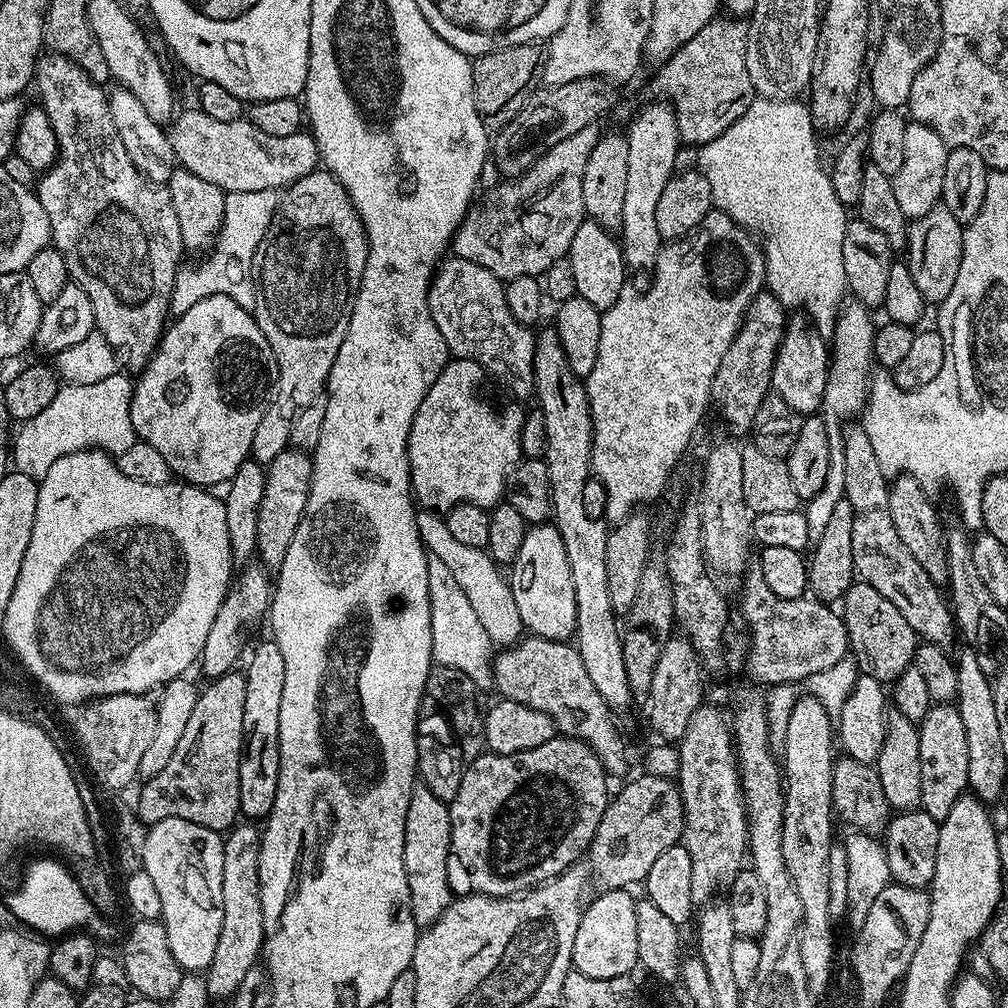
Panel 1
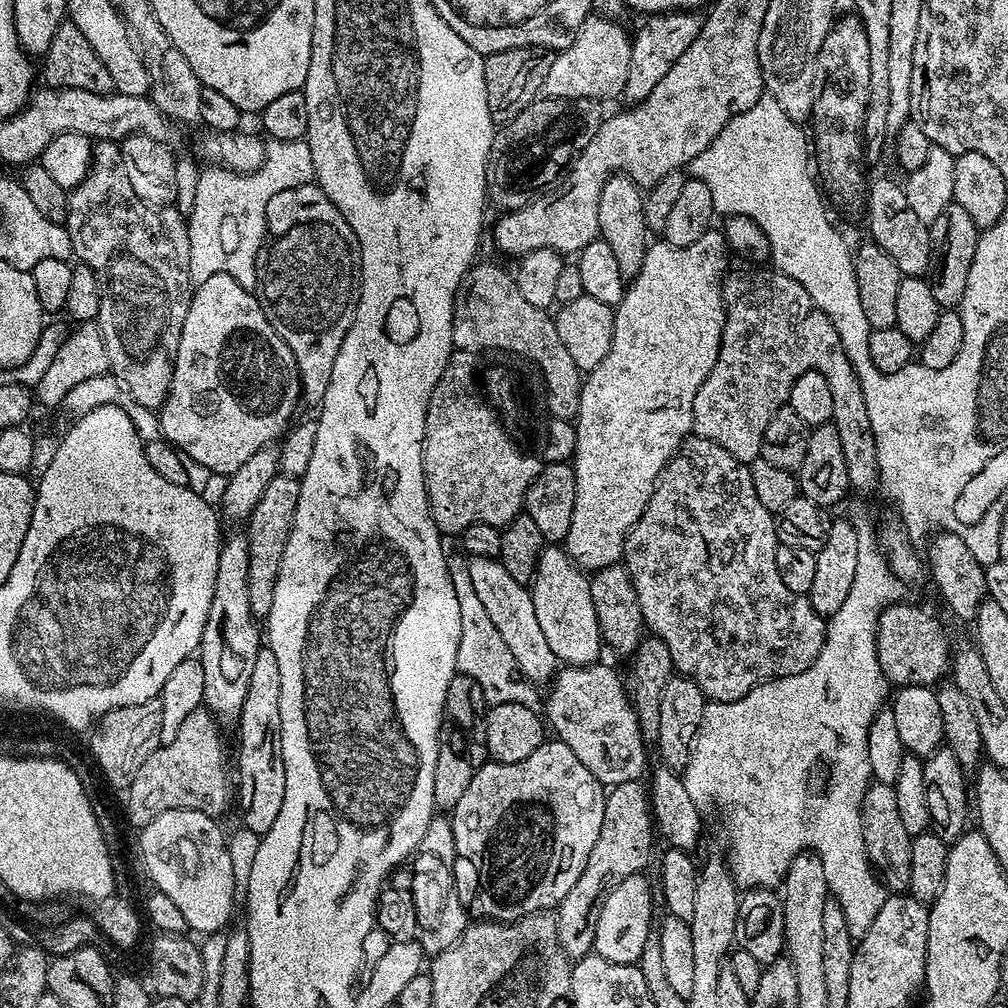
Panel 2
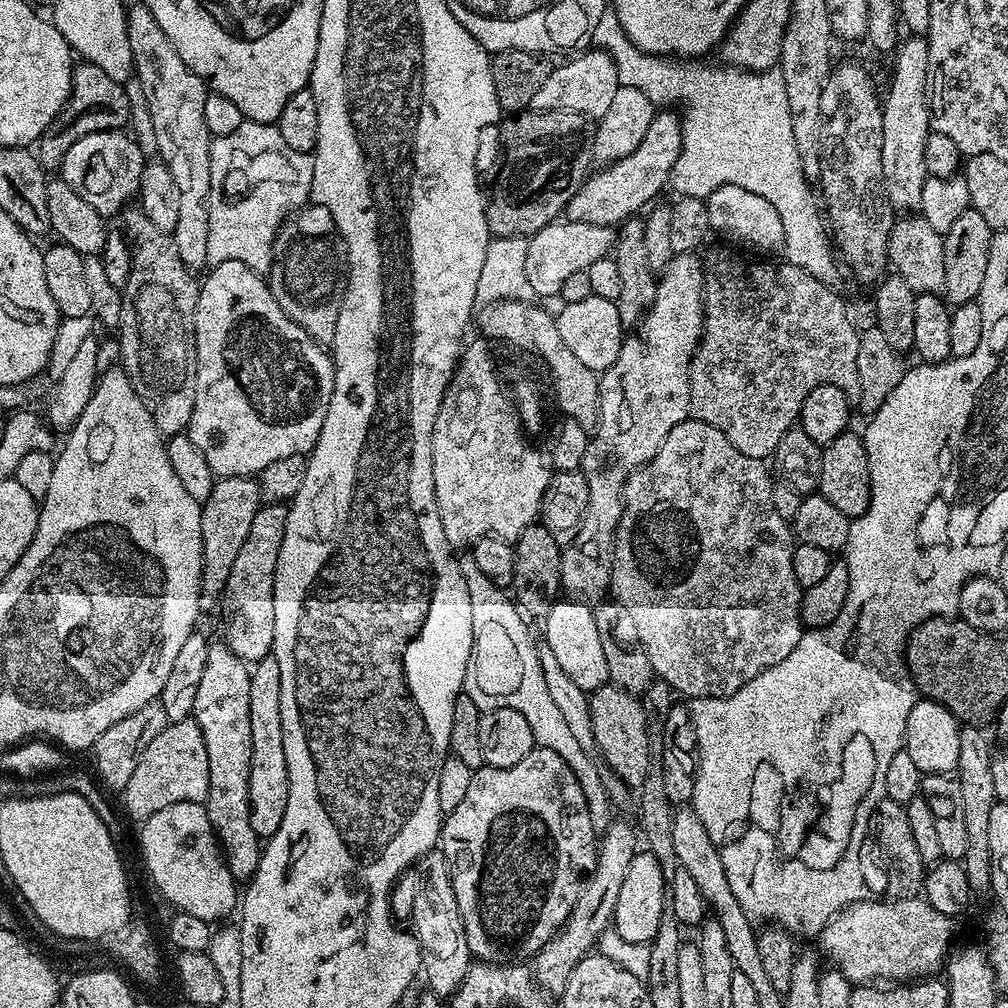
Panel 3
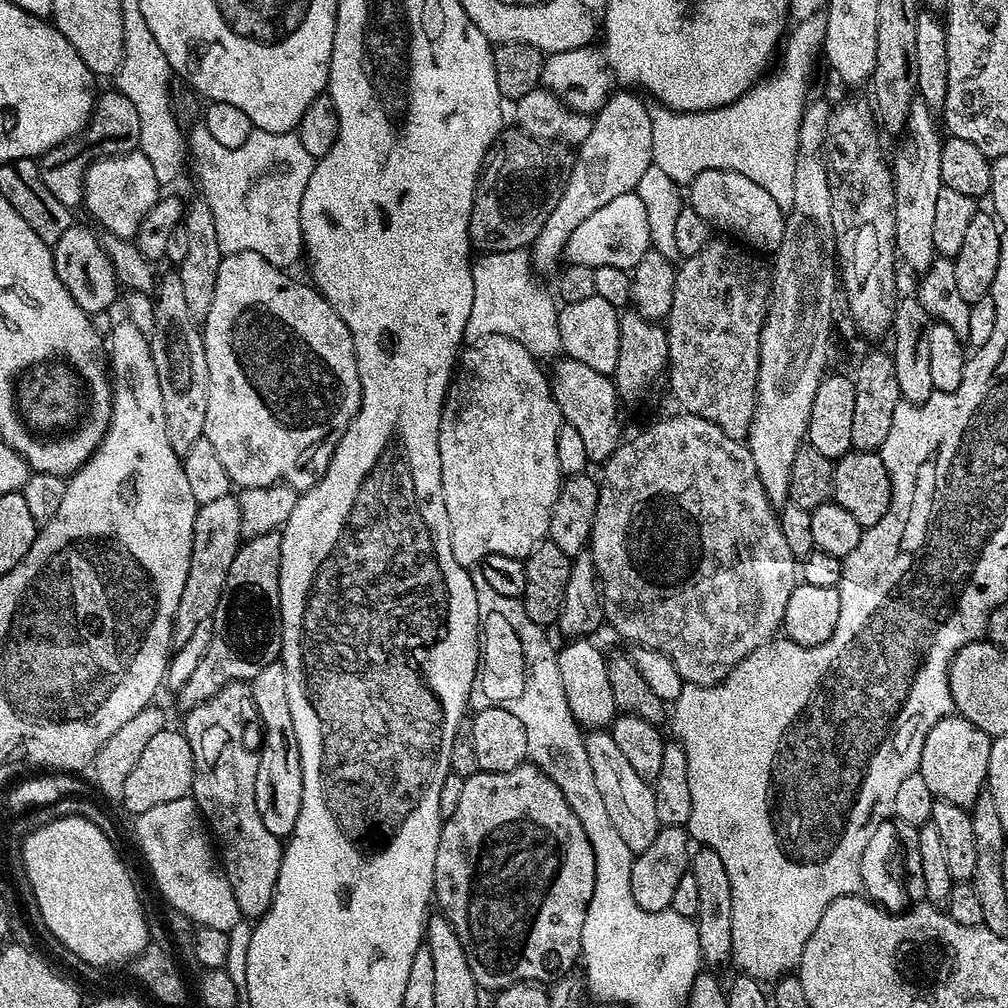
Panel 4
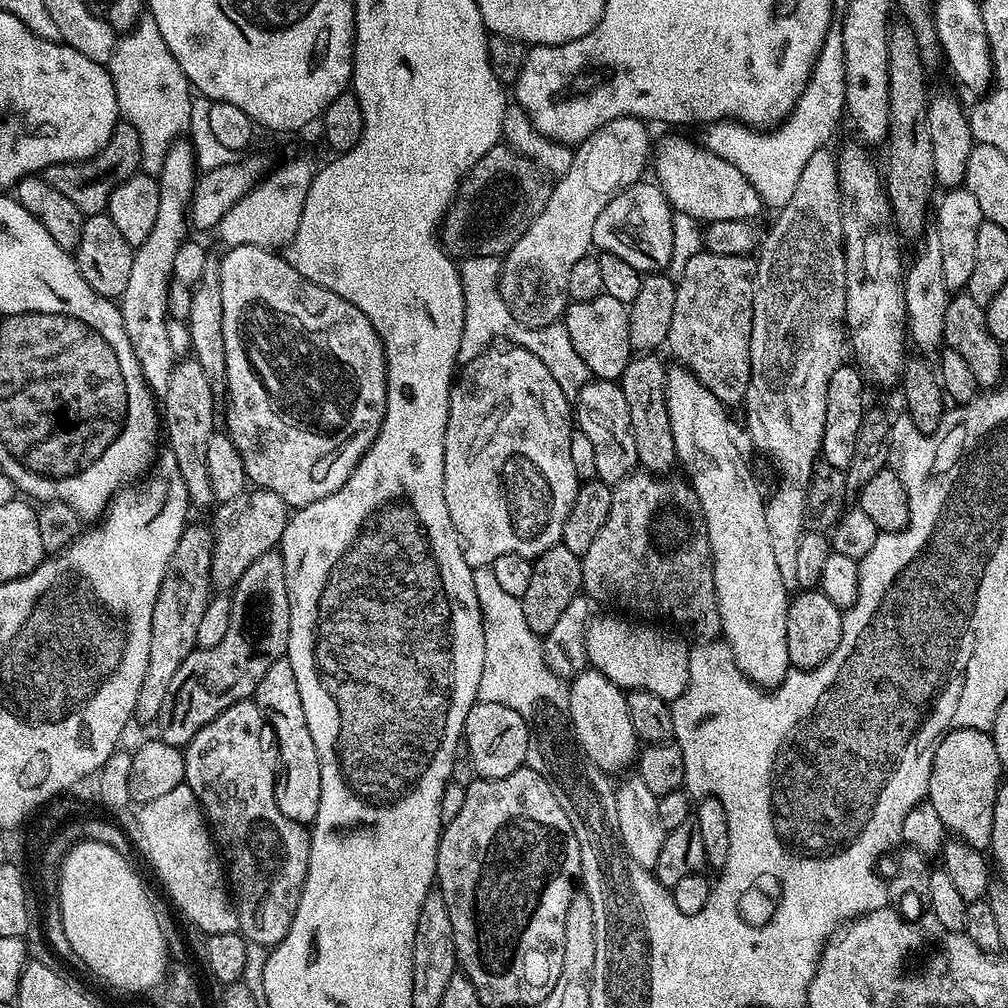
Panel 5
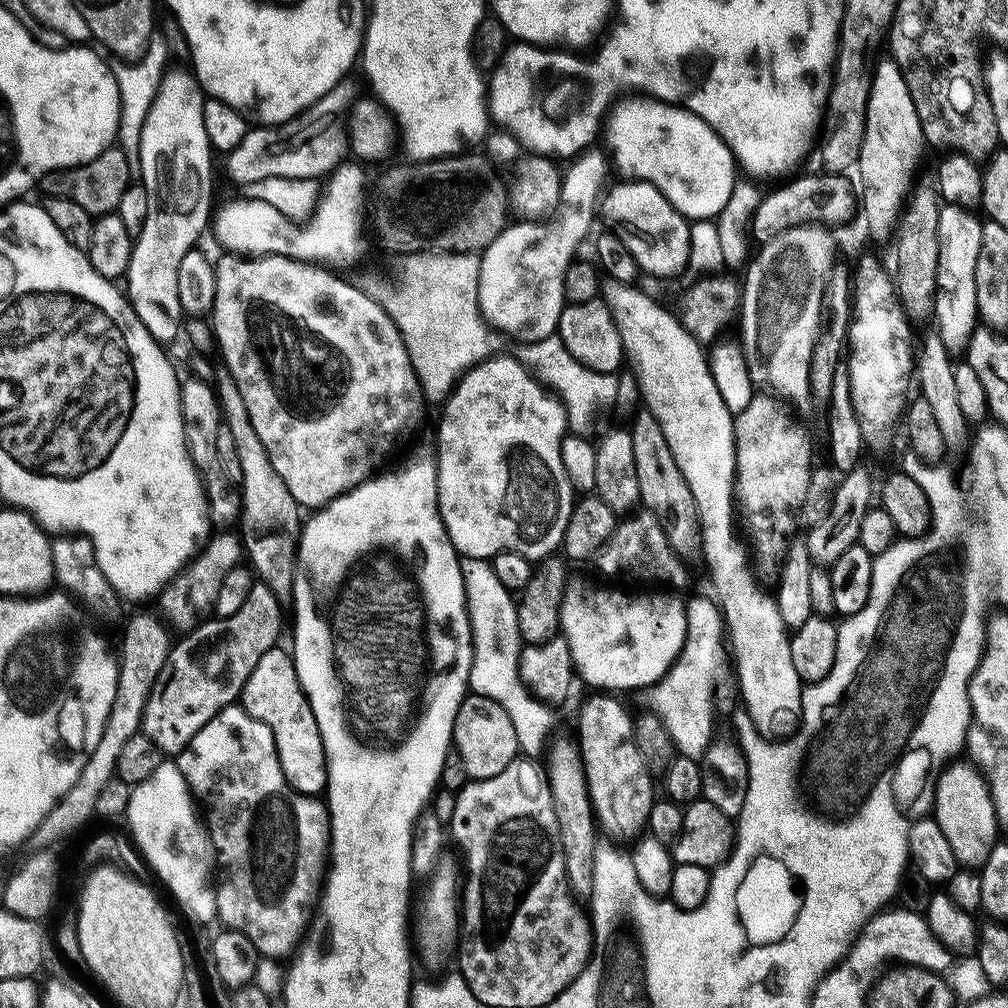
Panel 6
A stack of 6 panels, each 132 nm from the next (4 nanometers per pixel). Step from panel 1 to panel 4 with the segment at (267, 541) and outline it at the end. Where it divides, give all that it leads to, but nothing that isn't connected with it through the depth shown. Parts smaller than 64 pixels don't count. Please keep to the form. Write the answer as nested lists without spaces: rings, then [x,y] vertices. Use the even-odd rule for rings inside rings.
[[[279,531],[249,536],[241,543],[234,554],[234,562],[230,562],[230,574],[226,574],[226,591],[218,602],[216,612],[212,616],[212,637],[210,646],[198,662],[194,675],[186,682],[186,686],[178,689],[181,709],[187,710],[214,698],[222,686],[232,684],[236,680],[251,682],[266,666],[280,660],[280,643],[282,642],[282,626],[280,625],[280,559],[282,558],[282,535]]]

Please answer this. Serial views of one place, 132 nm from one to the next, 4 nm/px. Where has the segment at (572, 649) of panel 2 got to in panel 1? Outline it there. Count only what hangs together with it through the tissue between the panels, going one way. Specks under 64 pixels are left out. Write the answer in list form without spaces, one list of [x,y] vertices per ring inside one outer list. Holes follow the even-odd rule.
[[[545,522],[529,527],[518,549],[518,558],[510,565],[510,583],[518,614],[531,635],[567,641],[575,633],[574,581],[570,575],[570,561],[566,559],[566,545],[555,523]]]

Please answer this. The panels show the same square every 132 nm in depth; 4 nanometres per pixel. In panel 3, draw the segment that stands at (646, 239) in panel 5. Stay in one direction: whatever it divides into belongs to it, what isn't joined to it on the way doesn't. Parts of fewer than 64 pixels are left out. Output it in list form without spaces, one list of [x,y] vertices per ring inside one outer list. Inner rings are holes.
[[[577,220],[553,222],[538,230],[529,239],[526,250],[526,278],[533,297],[559,297],[562,282],[575,272],[587,272],[598,258],[609,255],[614,248],[614,232],[602,224],[586,224]]]

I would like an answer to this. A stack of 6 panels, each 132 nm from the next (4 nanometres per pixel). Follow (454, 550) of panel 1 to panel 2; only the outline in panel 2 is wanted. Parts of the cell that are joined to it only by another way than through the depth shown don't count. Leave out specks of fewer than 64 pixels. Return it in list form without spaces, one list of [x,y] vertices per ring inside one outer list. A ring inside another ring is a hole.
[[[474,556],[468,560],[470,580],[474,582],[474,590],[482,602],[486,614],[490,614],[490,622],[498,634],[502,634],[502,642],[510,646],[510,654],[514,654],[514,662],[518,662],[518,670],[533,685],[547,685],[558,671],[558,661],[554,650],[550,650],[550,642],[546,642],[546,634],[542,634],[542,626],[538,622],[538,614],[534,614],[532,593],[525,585],[517,582],[506,566],[500,564],[496,558],[482,558]]]

